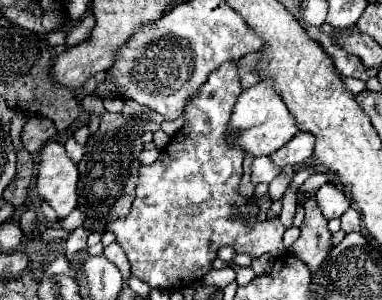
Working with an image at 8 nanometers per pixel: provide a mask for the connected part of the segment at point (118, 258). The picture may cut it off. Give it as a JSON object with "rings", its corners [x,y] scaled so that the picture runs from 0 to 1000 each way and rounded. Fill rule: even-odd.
{"rings":[[[306,803],[296,817],[285,817],[285,823],[275,823],[275,857],[285,870],[296,870],[306,883],[306,897],[317,897],[317,917],[322,917],[322,930],[332,943],[332,930],[343,917],[343,890],[338,890],[338,870],[327,857],[327,837],[317,830],[317,817]]]}

